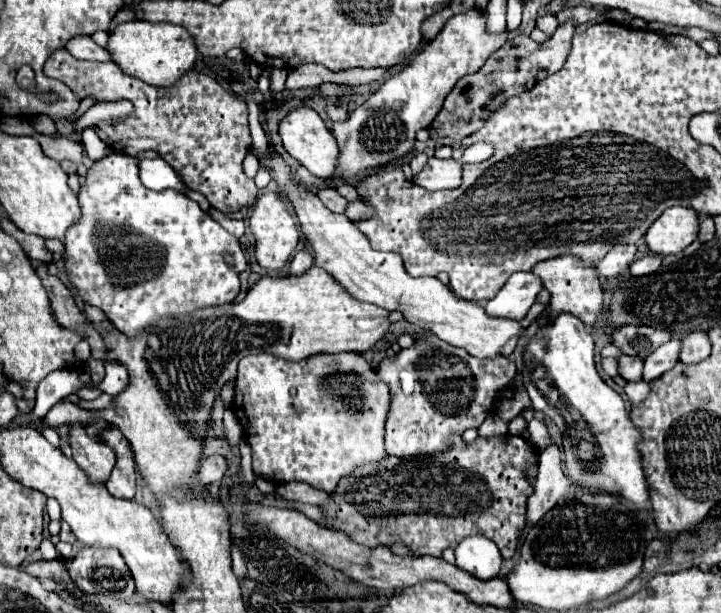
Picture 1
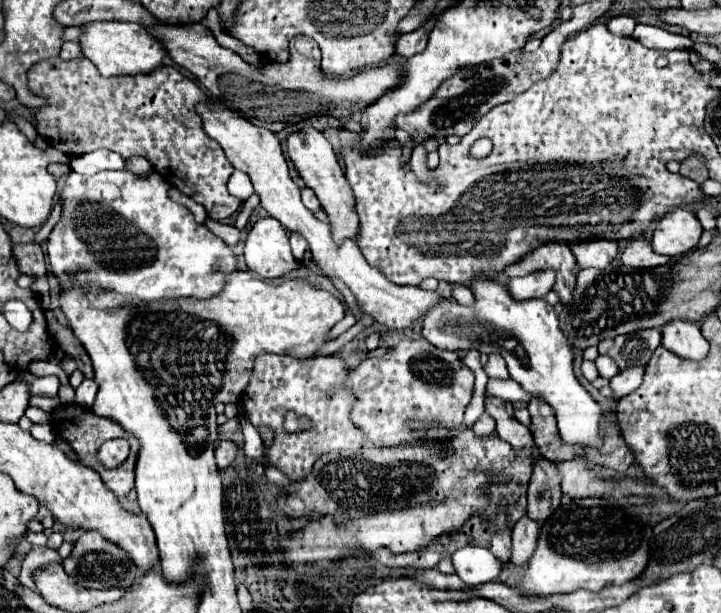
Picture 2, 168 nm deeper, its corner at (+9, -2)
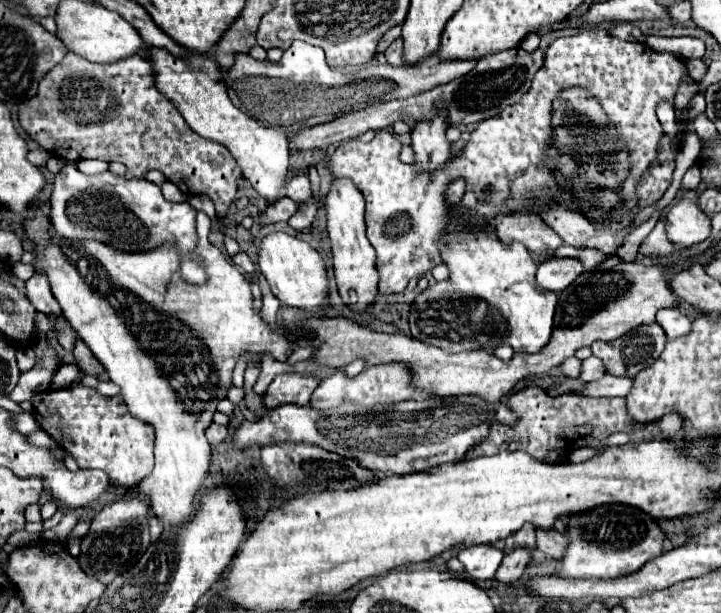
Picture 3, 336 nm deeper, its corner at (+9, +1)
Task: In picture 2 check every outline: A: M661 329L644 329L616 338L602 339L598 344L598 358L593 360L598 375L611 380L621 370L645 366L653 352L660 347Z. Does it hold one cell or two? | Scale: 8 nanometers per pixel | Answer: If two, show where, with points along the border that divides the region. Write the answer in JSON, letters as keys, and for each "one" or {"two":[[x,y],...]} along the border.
{"A":{"two":[[599,355],[607,355],[620,371]]}}

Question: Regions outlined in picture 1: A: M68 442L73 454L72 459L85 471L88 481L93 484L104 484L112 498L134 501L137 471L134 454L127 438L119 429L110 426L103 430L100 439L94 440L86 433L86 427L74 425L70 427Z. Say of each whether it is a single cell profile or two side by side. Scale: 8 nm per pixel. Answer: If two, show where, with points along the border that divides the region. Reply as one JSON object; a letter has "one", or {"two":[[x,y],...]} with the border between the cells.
{"A":{"two":[[99,439],[115,454],[114,465],[104,483]]}}

